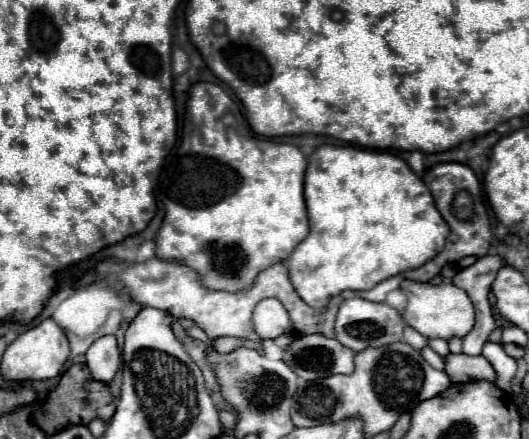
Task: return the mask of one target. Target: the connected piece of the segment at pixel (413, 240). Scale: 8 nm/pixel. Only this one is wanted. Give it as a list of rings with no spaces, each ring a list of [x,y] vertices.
[[[320,146],[308,160],[304,198],[310,234],[294,248],[286,262],[296,294],[314,310],[324,312],[328,300],[344,290],[370,290],[400,272],[420,268],[446,244],[448,224],[434,206],[432,194],[408,164],[390,152],[364,152],[352,146]]]

